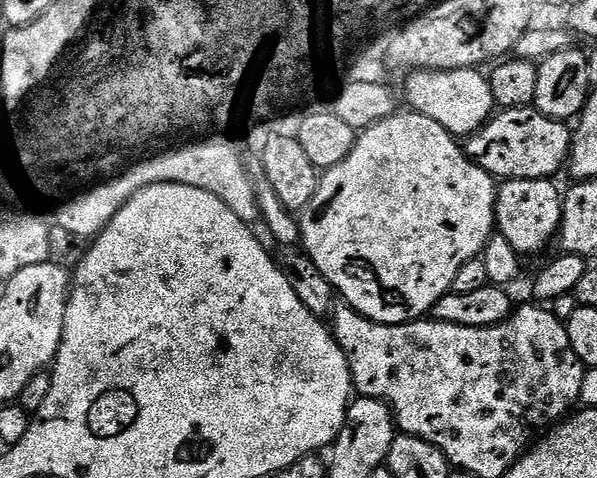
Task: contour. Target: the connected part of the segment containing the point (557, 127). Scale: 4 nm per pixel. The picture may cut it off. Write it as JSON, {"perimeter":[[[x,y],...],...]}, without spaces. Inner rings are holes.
{"perimeter":[[[510,107],[493,114],[473,135],[467,136],[466,154],[497,180],[552,179],[568,162],[573,132],[567,122],[547,119],[532,107]]]}

